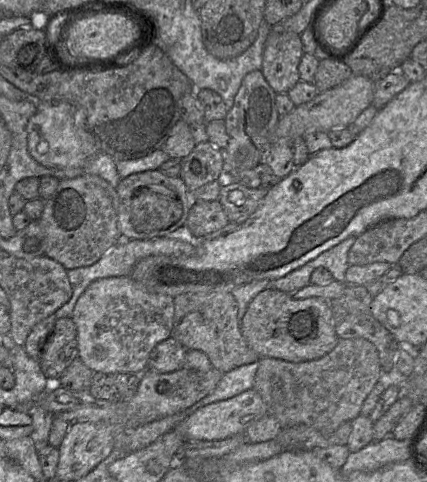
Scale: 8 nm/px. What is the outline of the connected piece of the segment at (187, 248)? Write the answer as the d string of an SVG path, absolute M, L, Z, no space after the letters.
M166 237L150 240L123 239L93 265L67 270L67 276L72 286L72 296L67 303L61 306L54 313L56 319L72 316L72 312L78 298L93 281L108 277L130 276L134 266L140 260L149 256L190 256L195 253L196 248L196 241L193 242L191 240L193 239L175 239Z

